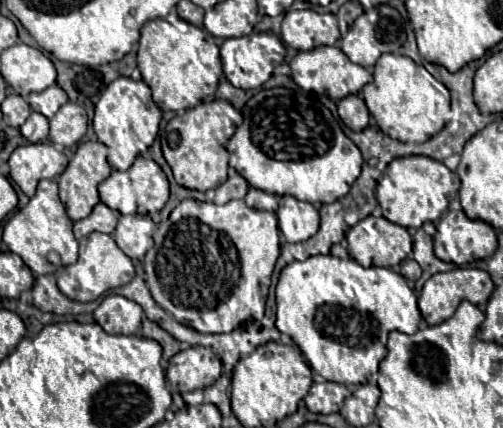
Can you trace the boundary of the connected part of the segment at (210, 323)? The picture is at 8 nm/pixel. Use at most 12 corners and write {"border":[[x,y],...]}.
{"border":[[182,200],[144,256],[152,298],[222,334],[262,320],[274,212]]}

